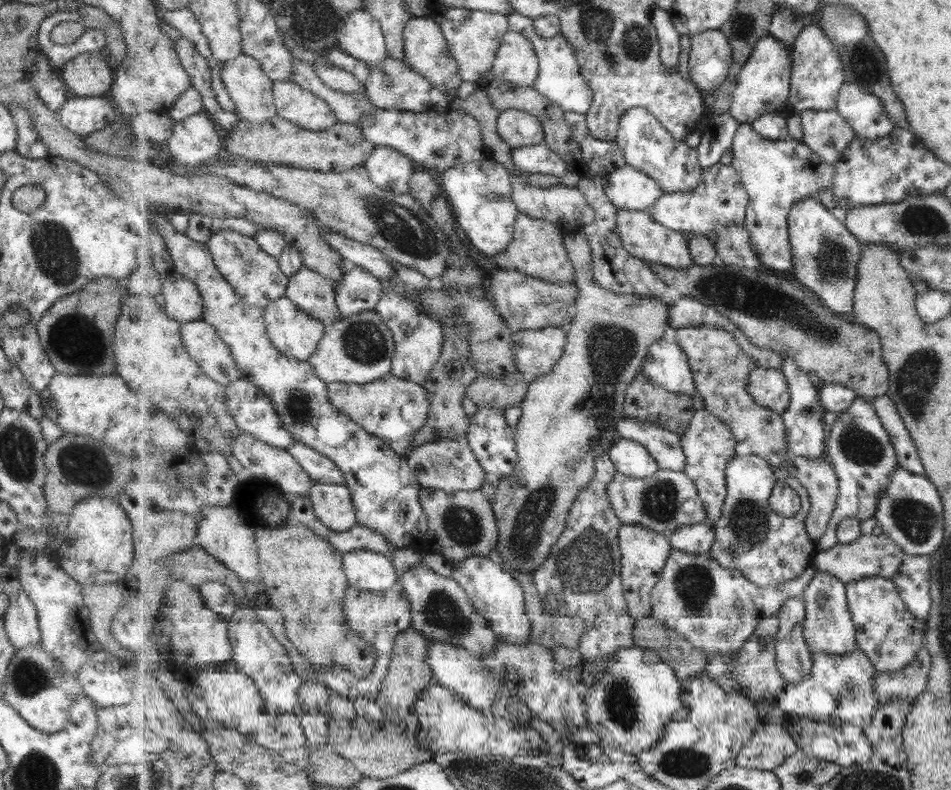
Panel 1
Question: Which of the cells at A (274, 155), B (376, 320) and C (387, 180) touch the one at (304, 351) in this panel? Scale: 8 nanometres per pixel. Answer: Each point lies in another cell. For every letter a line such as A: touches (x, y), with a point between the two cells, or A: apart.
A: apart
B: touches (319, 343)
C: apart

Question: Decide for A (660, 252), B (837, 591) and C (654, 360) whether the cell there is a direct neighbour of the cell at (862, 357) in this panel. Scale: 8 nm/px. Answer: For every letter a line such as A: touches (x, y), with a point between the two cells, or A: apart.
A: touches (670, 266)
B: apart
C: apart

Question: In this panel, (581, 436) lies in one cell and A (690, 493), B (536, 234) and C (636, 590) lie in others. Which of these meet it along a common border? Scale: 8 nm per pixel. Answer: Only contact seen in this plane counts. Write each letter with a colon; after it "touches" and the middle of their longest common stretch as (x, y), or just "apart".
A: apart
B: touches (569, 258)
C: apart

